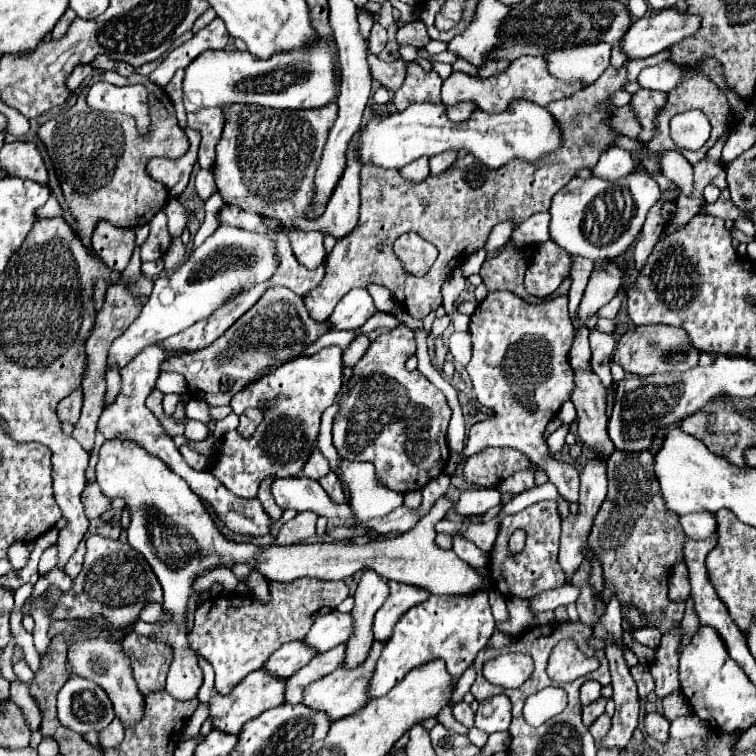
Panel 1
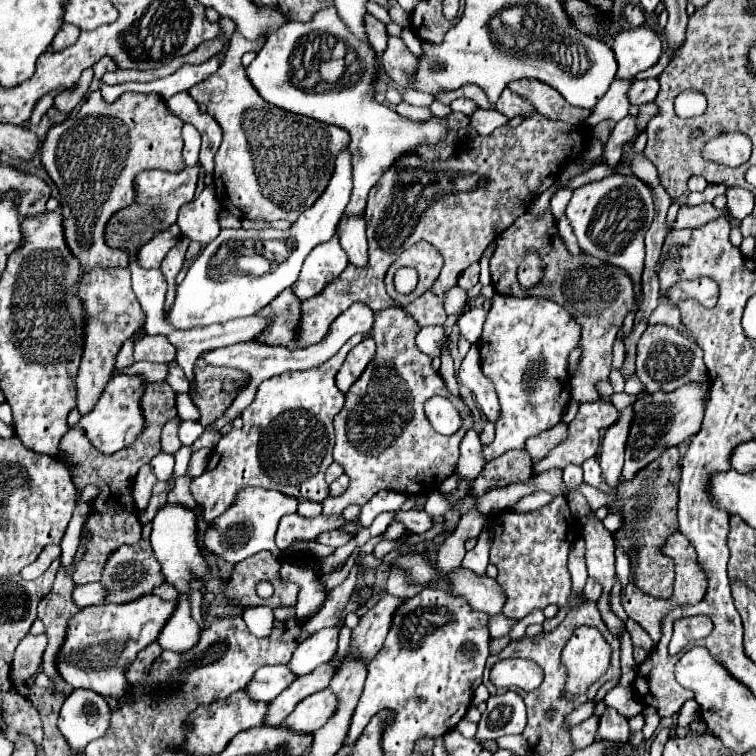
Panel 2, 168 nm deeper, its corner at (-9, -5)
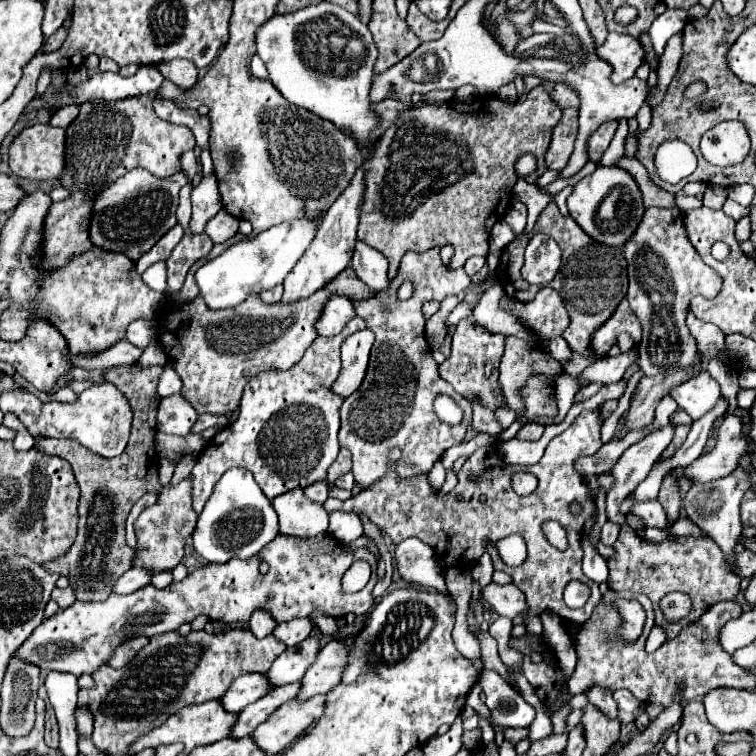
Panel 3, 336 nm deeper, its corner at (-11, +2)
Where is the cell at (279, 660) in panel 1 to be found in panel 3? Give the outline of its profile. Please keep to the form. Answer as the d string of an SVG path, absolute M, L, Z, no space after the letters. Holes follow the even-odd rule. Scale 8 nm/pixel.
M245 673L231 683L231 689L223 695L223 707L227 711L241 711L249 703L255 703L271 691L271 681L265 673Z

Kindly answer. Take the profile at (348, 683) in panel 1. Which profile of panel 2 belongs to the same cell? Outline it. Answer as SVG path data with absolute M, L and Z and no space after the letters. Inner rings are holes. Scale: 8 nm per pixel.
M325 688L301 700L297 708L281 722L281 726L297 734L313 734L325 724L325 720L329 720L329 716L335 712L335 706L337 706L335 694L329 688Z

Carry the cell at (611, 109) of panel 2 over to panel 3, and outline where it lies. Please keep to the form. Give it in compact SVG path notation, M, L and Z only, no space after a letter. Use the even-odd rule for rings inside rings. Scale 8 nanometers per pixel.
M622 119L619 121L617 131L603 154L599 165L601 166L613 166L616 162L624 156L624 144L628 135L628 121Z

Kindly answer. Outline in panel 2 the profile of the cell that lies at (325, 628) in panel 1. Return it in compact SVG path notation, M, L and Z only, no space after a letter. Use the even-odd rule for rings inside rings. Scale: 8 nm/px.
M323 628L317 634L309 636L307 640L303 640L293 658L289 660L287 668L295 674L295 676L305 676L309 672L313 672L317 666L325 664L325 660L329 662L333 652L337 650L337 638L339 638L339 630L337 628Z

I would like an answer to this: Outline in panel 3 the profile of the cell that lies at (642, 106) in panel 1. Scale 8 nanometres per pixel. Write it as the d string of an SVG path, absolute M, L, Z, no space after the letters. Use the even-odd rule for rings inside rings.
M609 121L609 123L603 123L589 139L589 159L599 163L601 161L601 155L605 153L605 149L609 147L613 135L617 131L617 121Z

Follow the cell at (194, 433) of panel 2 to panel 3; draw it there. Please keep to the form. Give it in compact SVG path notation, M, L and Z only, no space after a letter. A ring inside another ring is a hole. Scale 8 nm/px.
M171 395L161 399L157 413L157 427L171 435L189 435L197 421L195 409L183 395Z

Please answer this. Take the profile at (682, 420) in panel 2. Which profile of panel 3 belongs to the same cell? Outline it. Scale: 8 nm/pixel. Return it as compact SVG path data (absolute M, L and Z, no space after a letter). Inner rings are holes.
M669 423L669 425L665 425L665 427L651 429L641 441L637 441L635 445L631 445L631 447L621 455L621 459L615 463L615 467L613 467L613 471L611 471L613 477L615 477L615 487L613 487L613 489L607 493L607 497L605 497L605 509L607 509L607 519L609 519L609 521L613 521L613 523L617 523L617 525L623 525L623 523L625 523L625 515L619 511L619 505L621 505L623 497L625 497L627 493L631 493L631 491L649 475L649 471L653 469L655 461L661 457L661 453L665 451L665 447L671 443L673 433L675 433L675 425L673 425L673 423Z

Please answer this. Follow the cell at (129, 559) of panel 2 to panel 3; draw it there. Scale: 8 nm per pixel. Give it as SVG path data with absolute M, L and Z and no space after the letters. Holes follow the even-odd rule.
M189 477L175 487L165 485L159 493L157 503L139 515L139 519L135 521L137 547L135 547L133 567L145 567L151 573L161 573L161 571L171 571L183 559L185 541L193 533L197 521L197 515L191 509L191 485L193 479L189 481Z

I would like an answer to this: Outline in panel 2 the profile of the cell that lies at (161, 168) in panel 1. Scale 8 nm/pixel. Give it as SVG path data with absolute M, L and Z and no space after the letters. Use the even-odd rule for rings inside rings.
M199 166L185 168L177 174L163 172L163 170L145 170L135 176L135 192L137 200L129 206L123 208L121 212L115 212L113 218L109 218L109 224L105 226L105 242L111 248L125 250L129 254L129 262L135 258L137 250L147 244L157 232L167 230L169 226L175 224L177 212L185 202L193 200L195 194L195 184L197 184L197 174ZM155 218L155 222L153 222Z

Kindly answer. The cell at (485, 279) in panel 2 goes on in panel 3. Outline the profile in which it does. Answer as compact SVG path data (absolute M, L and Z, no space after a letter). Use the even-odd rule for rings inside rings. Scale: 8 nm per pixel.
M497 221L497 225L491 231L491 245L489 245L489 253L497 253L501 251L511 239L515 239L515 233L511 231L511 227L505 221Z

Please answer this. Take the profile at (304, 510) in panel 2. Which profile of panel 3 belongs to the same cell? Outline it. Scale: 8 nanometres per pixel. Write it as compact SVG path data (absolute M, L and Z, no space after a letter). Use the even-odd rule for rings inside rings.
M319 483L319 485L309 485L305 489L305 497L309 501L315 501L315 503L323 503L327 497L329 497L329 485L327 483Z

